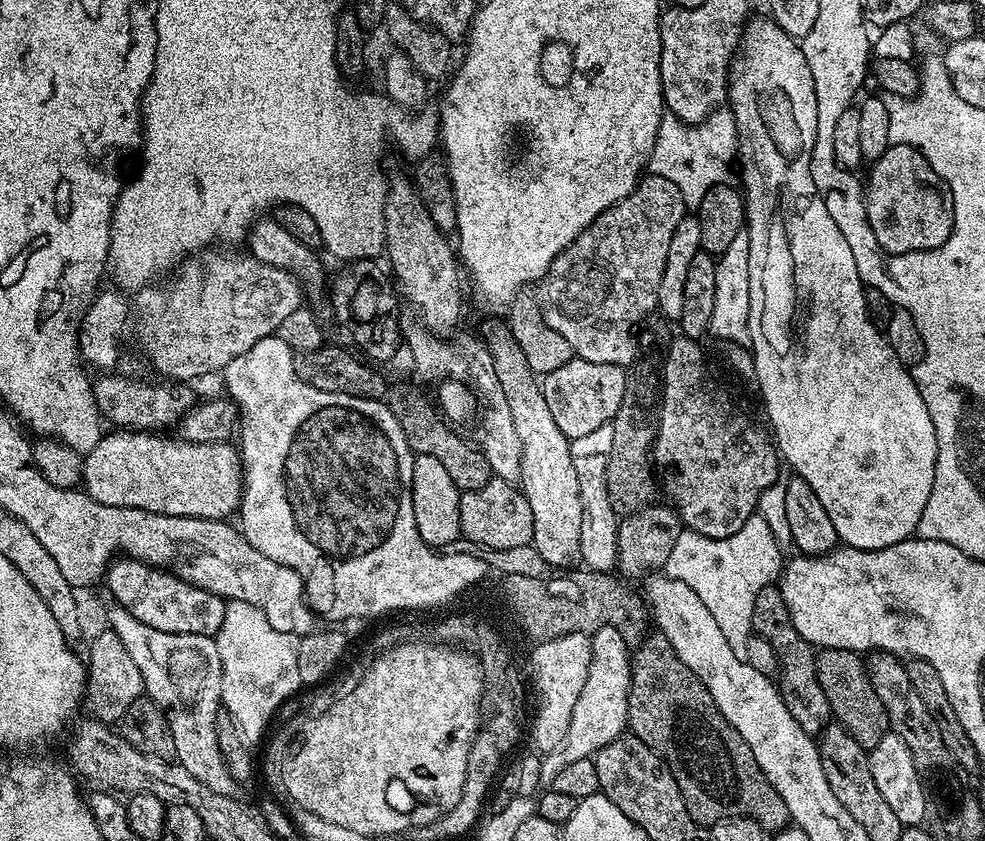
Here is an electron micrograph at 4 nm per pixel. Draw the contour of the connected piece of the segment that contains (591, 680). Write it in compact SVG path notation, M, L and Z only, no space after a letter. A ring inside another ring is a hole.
M600 628L591 633L592 657L586 674L586 686L574 702L566 738L552 752L543 753L541 785L551 785L552 779L570 762L592 758L610 742L625 735L628 726L628 690L632 681L630 645L617 628Z

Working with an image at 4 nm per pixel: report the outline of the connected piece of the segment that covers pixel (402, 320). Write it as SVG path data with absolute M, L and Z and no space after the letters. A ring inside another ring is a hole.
M411 311L408 312L399 316L398 326L403 336L401 338L403 345L410 348L414 357L413 371L415 375L418 374L426 380L434 380L433 382L449 375L451 379L468 384L474 392L479 388L484 388L484 384L480 384L480 376L484 376L484 380L492 380L492 384L496 384L496 388L502 388L498 374L495 373L493 356L488 350L487 343L481 337L478 339L470 333L464 332L461 334L458 343L454 342L449 347L447 339L437 338L434 332L417 322Z

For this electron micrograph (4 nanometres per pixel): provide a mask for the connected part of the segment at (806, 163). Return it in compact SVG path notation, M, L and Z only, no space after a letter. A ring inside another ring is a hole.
M749 19L744 29L744 38L740 41L739 55L733 60L732 71L728 74L727 103L736 119L738 168L740 164L740 172L744 175L742 195L746 205L750 254L748 340L752 361L756 367L754 380L755 383L760 383L760 396L764 399L765 410L768 411L767 423L770 425L774 443L783 463L787 467L789 464L792 467L791 471L801 476L806 486L810 486L810 490L818 494L818 502L822 502L826 514L830 514L830 522L834 522L836 539L841 545L857 548L863 552L894 546L915 533L922 518L922 510L926 510L926 502L930 502L930 490L934 490L934 470L938 458L934 422L930 418L930 410L926 410L926 402L922 402L922 394L918 390L916 377L910 371L909 365L898 362L898 354L894 354L887 335L869 318L864 297L865 284L860 280L854 253L846 243L846 238L842 238L842 230L838 230L837 223L830 218L830 210L826 210L824 197L816 189L816 183L811 176L811 152L814 150L815 130L818 129L818 98L814 92L814 74L810 74L806 54L797 37L786 34L786 30L780 28L774 19Z

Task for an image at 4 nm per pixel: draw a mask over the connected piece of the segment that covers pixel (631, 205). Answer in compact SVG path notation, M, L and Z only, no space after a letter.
M645 175L631 194L606 209L554 258L548 273L538 284L540 310L548 325L570 342L579 359L621 366L631 365L637 359L639 320L656 308L658 282L662 282L662 270L666 270L670 238L674 238L674 230L685 214L684 199L674 182L666 182L661 176Z

